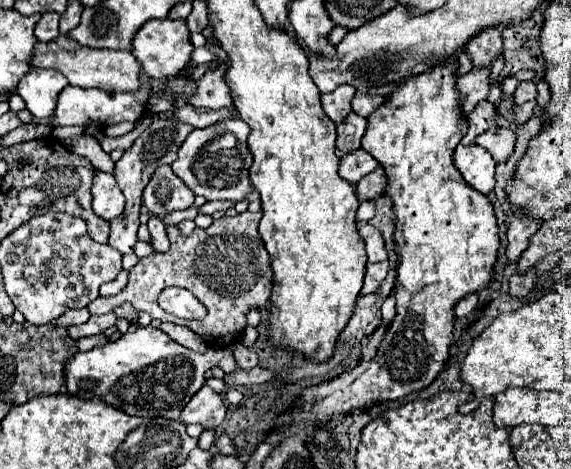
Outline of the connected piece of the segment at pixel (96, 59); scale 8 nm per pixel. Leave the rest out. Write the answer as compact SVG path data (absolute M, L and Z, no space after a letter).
M59 36L47 44L39 42L33 50L33 58L29 62L33 68L55 68L69 80L71 86L79 88L101 88L101 90L123 90L131 92L139 88L139 72L141 66L127 50L95 50L75 44L69 36Z

